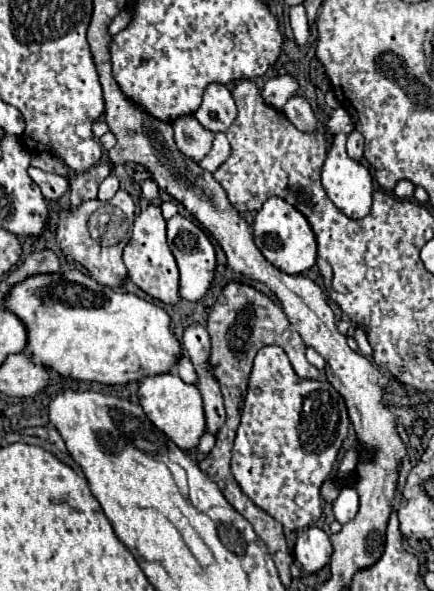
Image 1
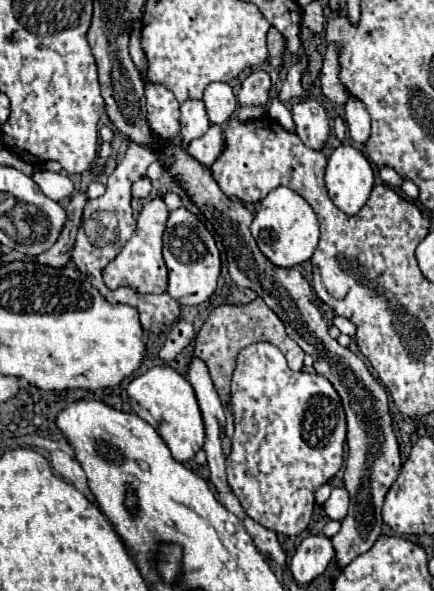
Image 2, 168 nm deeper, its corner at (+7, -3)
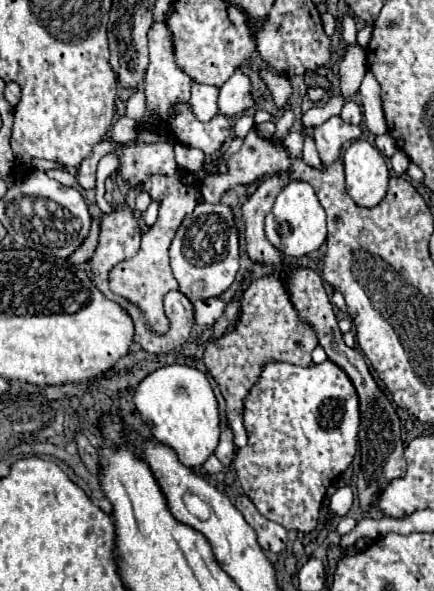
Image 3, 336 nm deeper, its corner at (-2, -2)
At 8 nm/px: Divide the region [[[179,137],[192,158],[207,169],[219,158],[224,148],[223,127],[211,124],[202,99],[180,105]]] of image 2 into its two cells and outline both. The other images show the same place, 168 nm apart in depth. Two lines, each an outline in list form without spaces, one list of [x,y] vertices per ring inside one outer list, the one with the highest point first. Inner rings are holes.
[[[192,99],[180,105],[179,137],[182,145],[187,147],[191,141],[203,137],[209,130],[211,122],[202,99]]]
[[[211,124],[203,137],[191,141],[186,150],[192,158],[201,163],[207,169],[219,158],[224,148],[223,127]]]

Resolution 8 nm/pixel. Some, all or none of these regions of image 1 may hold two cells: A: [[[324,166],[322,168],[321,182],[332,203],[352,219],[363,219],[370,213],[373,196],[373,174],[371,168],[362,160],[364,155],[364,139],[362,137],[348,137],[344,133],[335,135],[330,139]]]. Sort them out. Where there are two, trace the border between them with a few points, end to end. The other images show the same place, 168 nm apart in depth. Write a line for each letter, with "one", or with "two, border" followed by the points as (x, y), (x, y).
A: two, border (346, 138), (344, 145), (347, 153), (352, 158), (362, 161)

